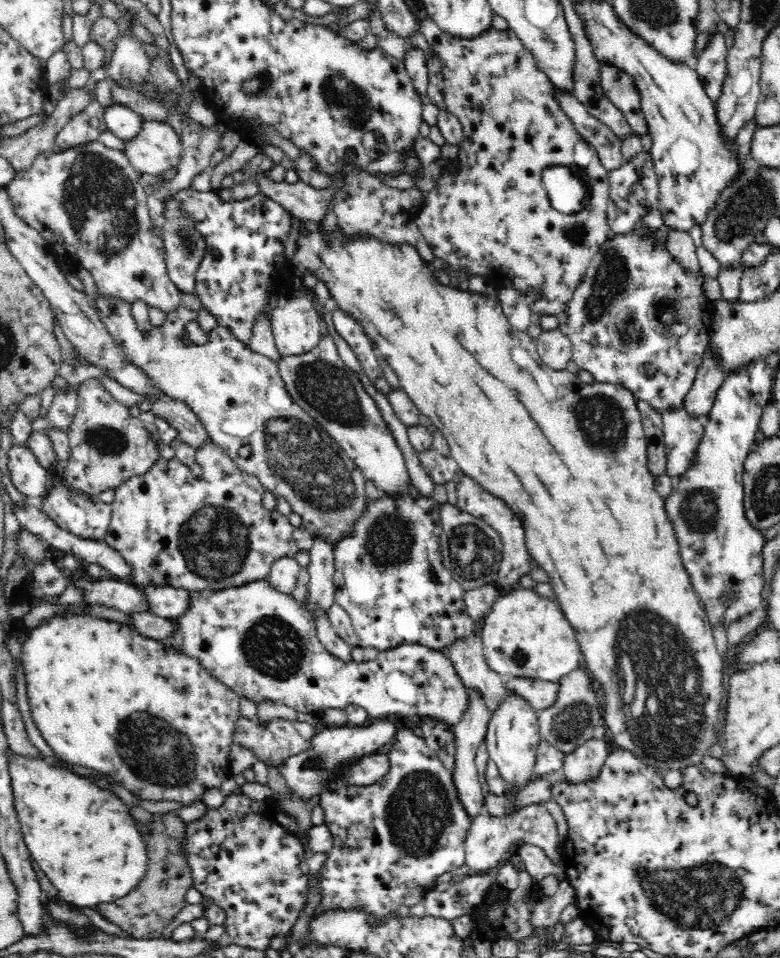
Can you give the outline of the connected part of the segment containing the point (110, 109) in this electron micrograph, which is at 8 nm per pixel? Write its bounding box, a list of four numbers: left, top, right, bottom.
[103,103,145,142]

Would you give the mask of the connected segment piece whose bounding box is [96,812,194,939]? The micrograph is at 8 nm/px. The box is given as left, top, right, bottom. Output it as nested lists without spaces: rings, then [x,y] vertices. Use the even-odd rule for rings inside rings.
[[[164,812],[164,814],[156,813],[155,817],[152,817],[149,823],[136,822],[136,828],[138,828],[138,832],[142,834],[142,840],[144,841],[145,851],[147,854],[147,863],[143,879],[130,892],[128,892],[126,896],[113,900],[111,903],[99,904],[96,906],[96,909],[105,919],[116,924],[120,929],[124,930],[124,932],[131,934],[132,938],[157,939],[162,937],[164,928],[166,928],[168,924],[172,924],[172,922],[174,922],[174,918],[176,918],[176,916],[182,912],[182,908],[186,908],[186,906],[188,906],[188,902],[186,902],[186,892],[188,892],[188,890],[194,886],[194,879],[192,879],[192,867],[190,867],[190,863],[188,863],[188,857],[186,857],[186,845],[184,845],[184,842],[188,840],[188,835],[186,835],[186,830],[188,830],[188,823],[184,822],[184,820],[182,820],[182,818],[180,818],[176,812]]]

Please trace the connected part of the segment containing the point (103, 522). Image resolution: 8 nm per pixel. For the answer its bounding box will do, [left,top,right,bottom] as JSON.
[39,483,111,539]

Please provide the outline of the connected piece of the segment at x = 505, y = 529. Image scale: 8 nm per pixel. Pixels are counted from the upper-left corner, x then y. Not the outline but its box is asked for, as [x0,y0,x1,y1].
[453,470,536,586]

